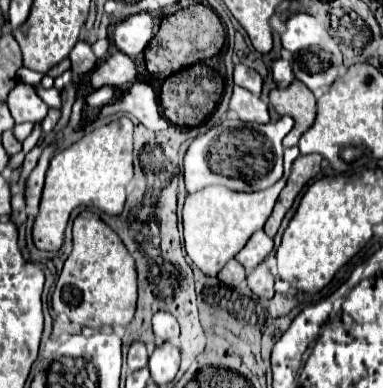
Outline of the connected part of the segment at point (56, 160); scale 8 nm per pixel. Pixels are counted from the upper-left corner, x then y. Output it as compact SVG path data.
M122 117L78 139L68 149L56 153L46 173L40 213L34 223L34 245L42 251L58 251L64 229L76 207L96 207L108 215L120 215L126 201L126 185L132 179L132 121Z

